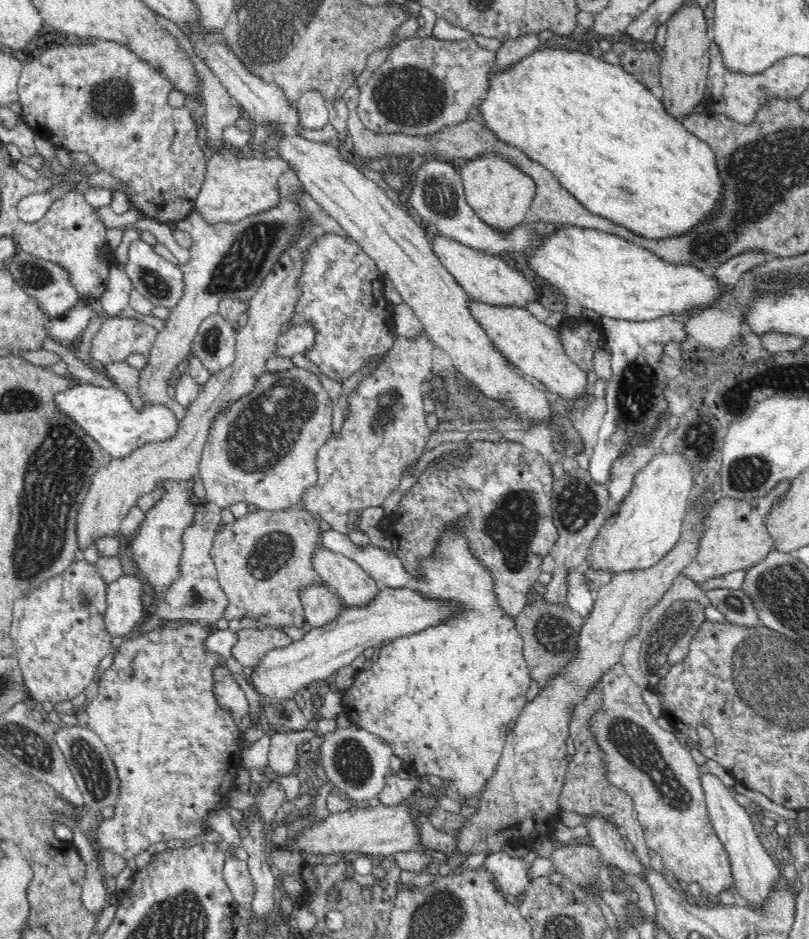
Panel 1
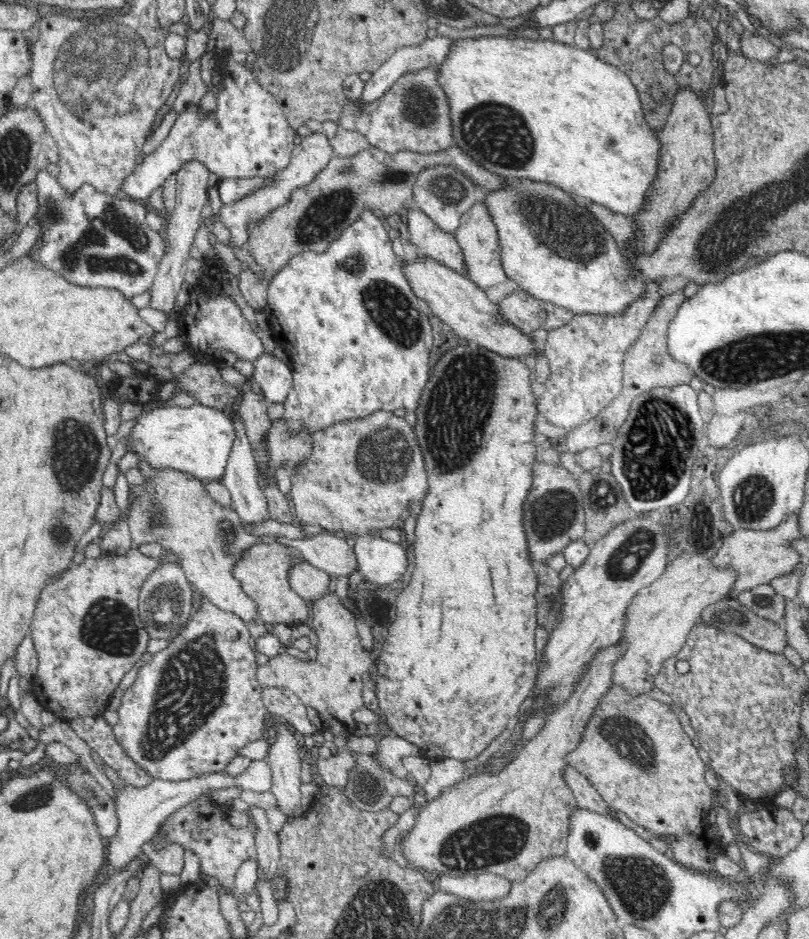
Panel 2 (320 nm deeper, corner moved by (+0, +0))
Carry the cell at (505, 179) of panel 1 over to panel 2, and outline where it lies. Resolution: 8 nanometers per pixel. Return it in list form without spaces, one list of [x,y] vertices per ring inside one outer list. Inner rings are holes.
[[[482,198],[474,202],[461,217],[459,227],[455,230],[454,235],[464,257],[465,275],[476,286],[484,291],[488,288],[498,287],[499,284],[506,282],[507,276],[502,268],[500,260],[500,245],[496,225],[489,216],[486,205]]]

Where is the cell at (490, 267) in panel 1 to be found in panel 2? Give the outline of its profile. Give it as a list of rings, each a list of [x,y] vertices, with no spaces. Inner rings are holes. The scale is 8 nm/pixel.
[[[409,209],[407,224],[403,230],[407,238],[416,244],[419,254],[433,258],[439,264],[465,275],[462,249],[454,233],[444,232],[422,209]]]

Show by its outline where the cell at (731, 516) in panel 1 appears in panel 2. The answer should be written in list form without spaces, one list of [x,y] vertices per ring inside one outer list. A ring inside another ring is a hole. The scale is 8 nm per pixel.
[[[682,553],[675,559],[671,558],[664,572],[656,577],[656,582],[642,590],[630,603],[620,638],[623,651],[612,665],[612,685],[625,688],[631,696],[650,692],[660,674],[662,662],[678,661],[678,653],[702,612],[708,605],[729,596],[736,577],[733,568],[717,568],[701,554],[690,556]]]

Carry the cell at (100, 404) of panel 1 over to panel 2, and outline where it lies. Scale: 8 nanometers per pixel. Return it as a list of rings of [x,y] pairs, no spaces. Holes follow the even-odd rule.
[[[202,404],[190,408],[167,406],[144,413],[134,421],[134,426],[126,436],[133,440],[128,451],[134,451],[140,460],[145,460],[153,470],[174,468],[185,474],[192,474],[203,482],[222,481],[232,442],[236,440],[236,427],[228,412]]]

